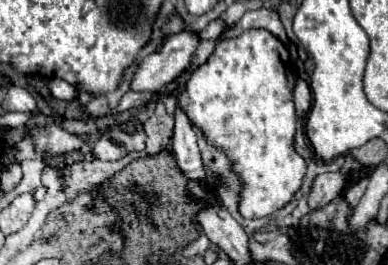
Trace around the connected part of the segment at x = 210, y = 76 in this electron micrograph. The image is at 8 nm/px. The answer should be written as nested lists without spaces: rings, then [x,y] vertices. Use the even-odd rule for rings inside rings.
[[[251,29],[241,33],[237,39],[221,41],[211,53],[205,65],[197,67],[183,93],[179,93],[179,105],[185,109],[189,121],[205,131],[211,141],[221,139],[221,149],[233,159],[235,171],[245,181],[241,215],[247,219],[265,217],[281,209],[291,201],[293,193],[301,187],[305,175],[305,159],[293,149],[295,137],[295,107],[293,107],[293,87],[297,81],[297,71],[291,63],[285,45],[265,29]]]

